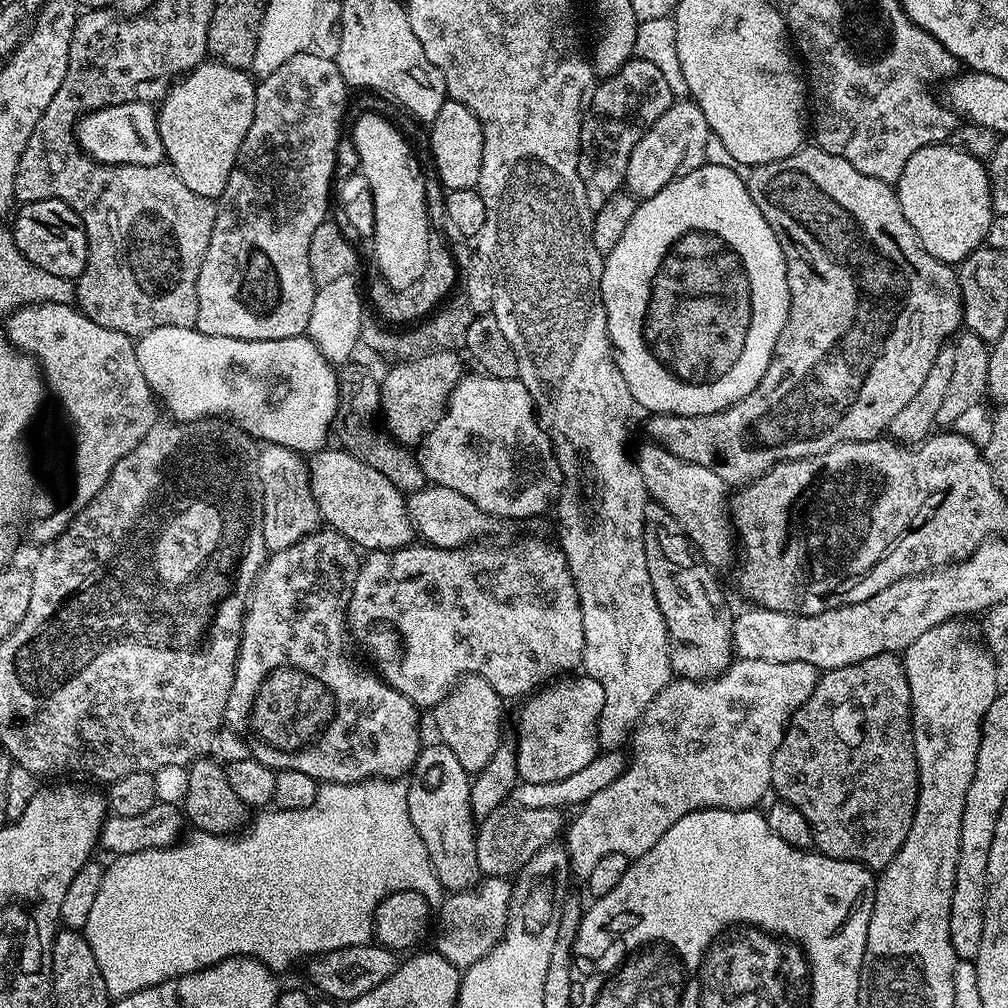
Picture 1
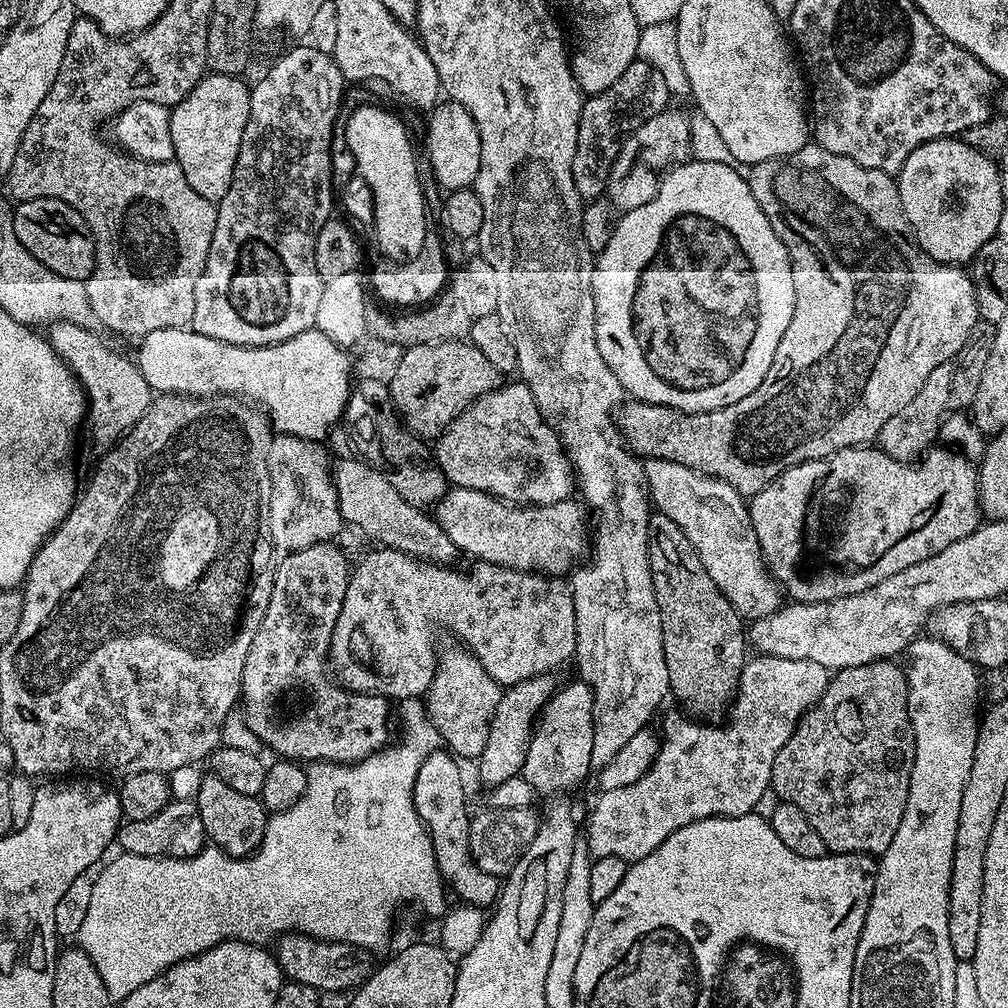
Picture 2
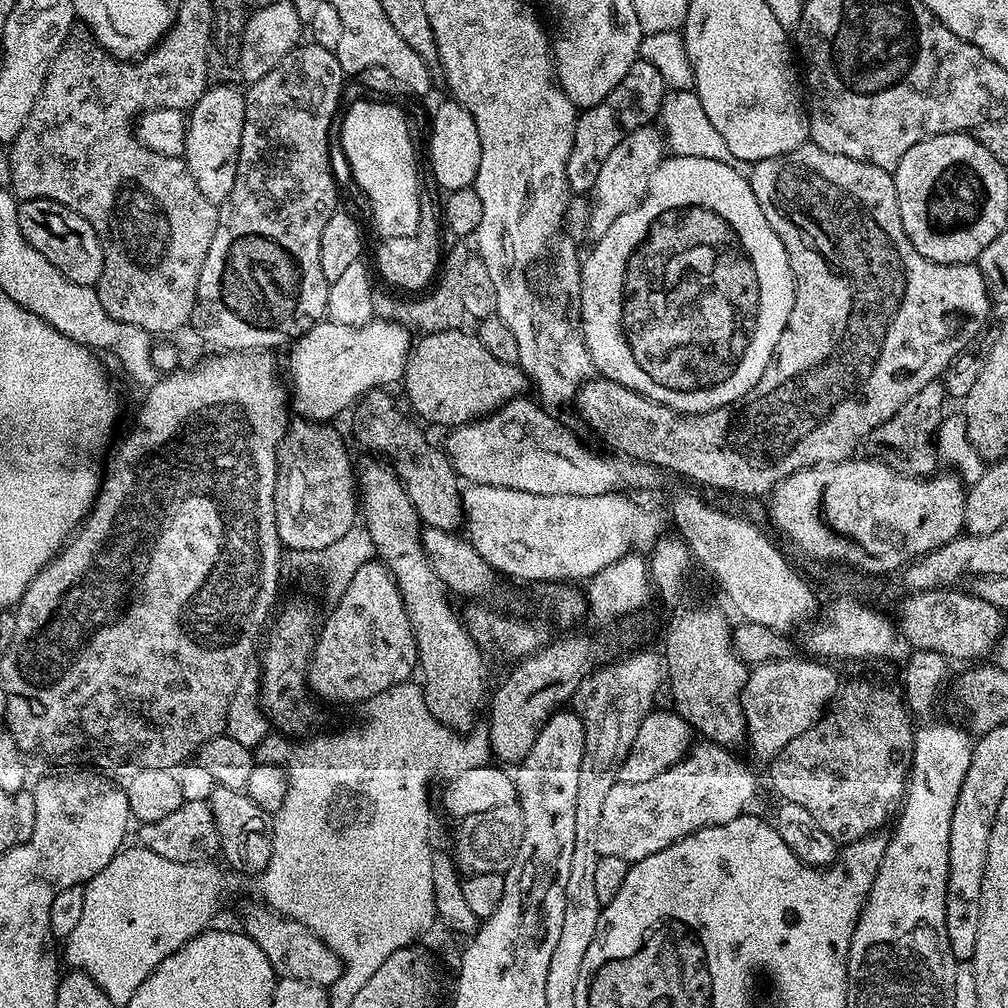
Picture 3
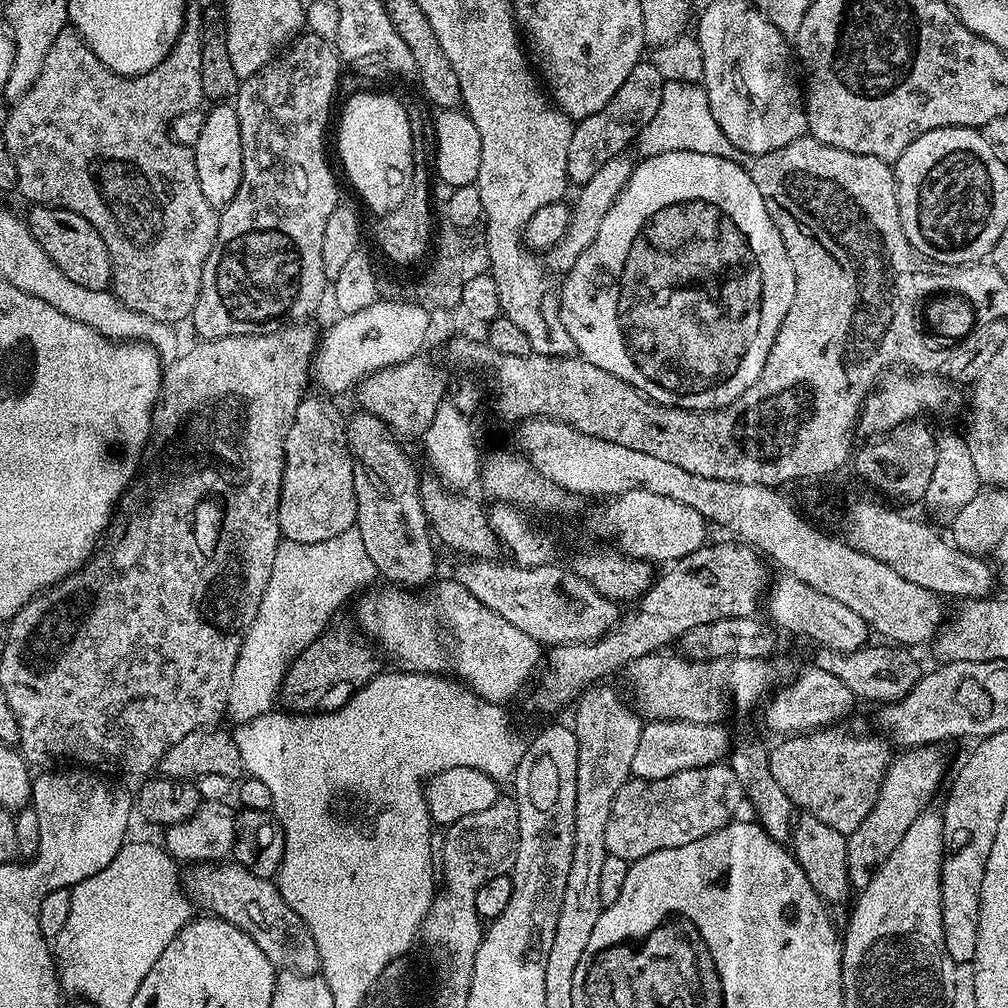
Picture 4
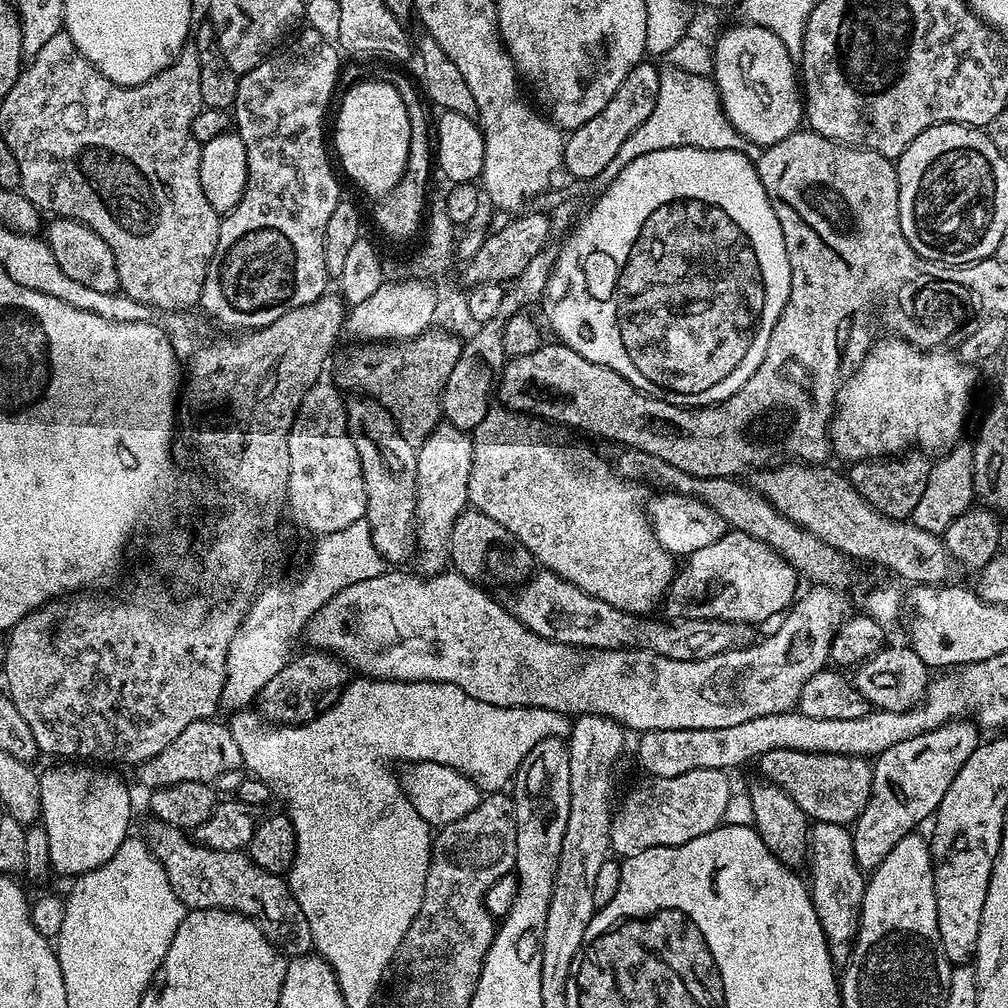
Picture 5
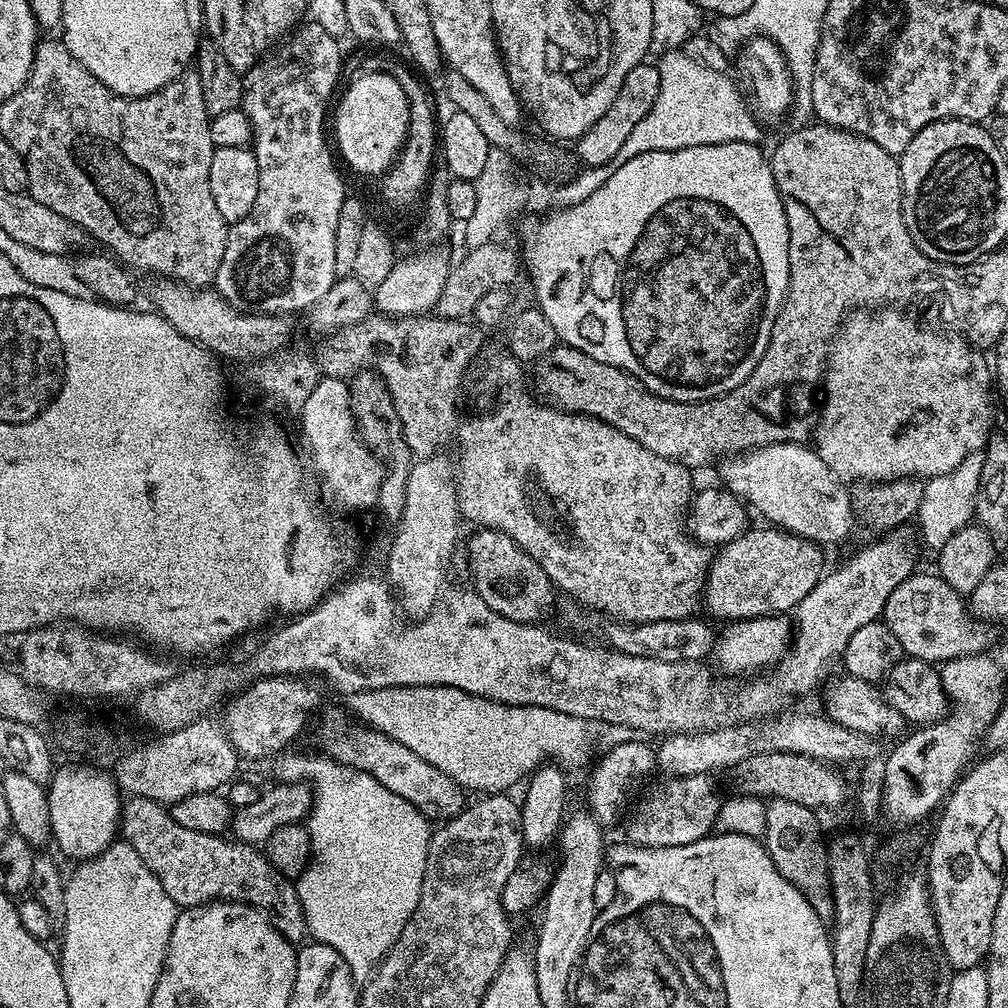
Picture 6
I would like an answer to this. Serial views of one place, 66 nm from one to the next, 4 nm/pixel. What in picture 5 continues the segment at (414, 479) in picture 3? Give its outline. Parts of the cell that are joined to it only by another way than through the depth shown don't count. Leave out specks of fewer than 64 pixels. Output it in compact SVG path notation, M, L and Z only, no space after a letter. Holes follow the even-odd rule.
M475 510L463 511L454 522L450 560L455 571L481 586L488 586L492 580L492 572L504 580L521 582L527 581L534 572L534 561L526 546L519 544L514 534L506 530L506 526L498 526L494 518L486 518L486 514ZM492 548L497 548L497 552L492 552Z

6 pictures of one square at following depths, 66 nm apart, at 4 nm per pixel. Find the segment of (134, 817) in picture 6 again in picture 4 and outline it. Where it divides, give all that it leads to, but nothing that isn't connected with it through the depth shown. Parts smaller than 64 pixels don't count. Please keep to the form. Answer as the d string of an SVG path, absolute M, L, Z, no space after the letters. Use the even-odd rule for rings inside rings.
M235 862L198 864L187 869L182 883L193 905L204 907L205 913L238 926L238 930L254 938L254 946L266 954L272 967L281 972L317 975L322 965L318 946L302 918L282 898L272 880L258 878Z

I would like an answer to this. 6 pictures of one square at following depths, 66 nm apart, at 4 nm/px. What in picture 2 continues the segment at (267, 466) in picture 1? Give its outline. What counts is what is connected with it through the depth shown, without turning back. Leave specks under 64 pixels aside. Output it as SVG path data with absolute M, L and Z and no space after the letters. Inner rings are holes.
M273 435L270 442L270 514L268 525L273 545L287 554L306 550L306 546L335 541L342 529L334 468L328 464L323 443L297 436Z

